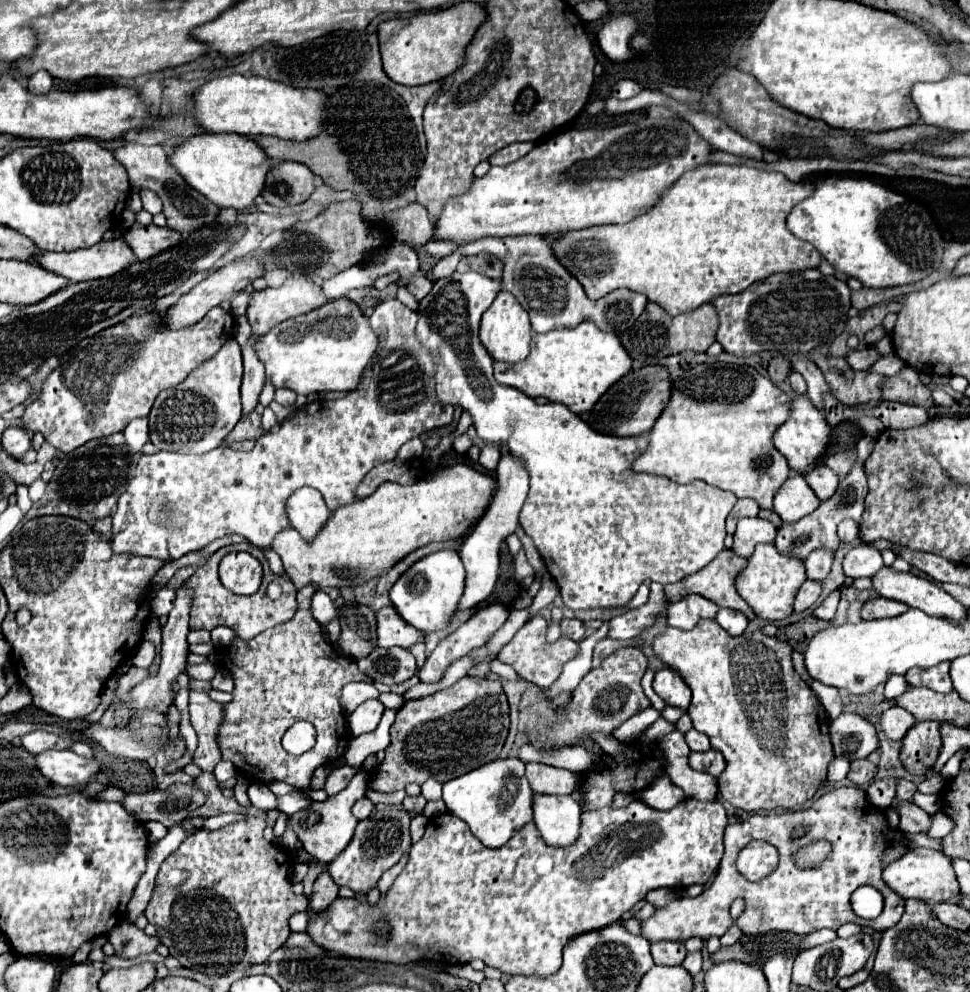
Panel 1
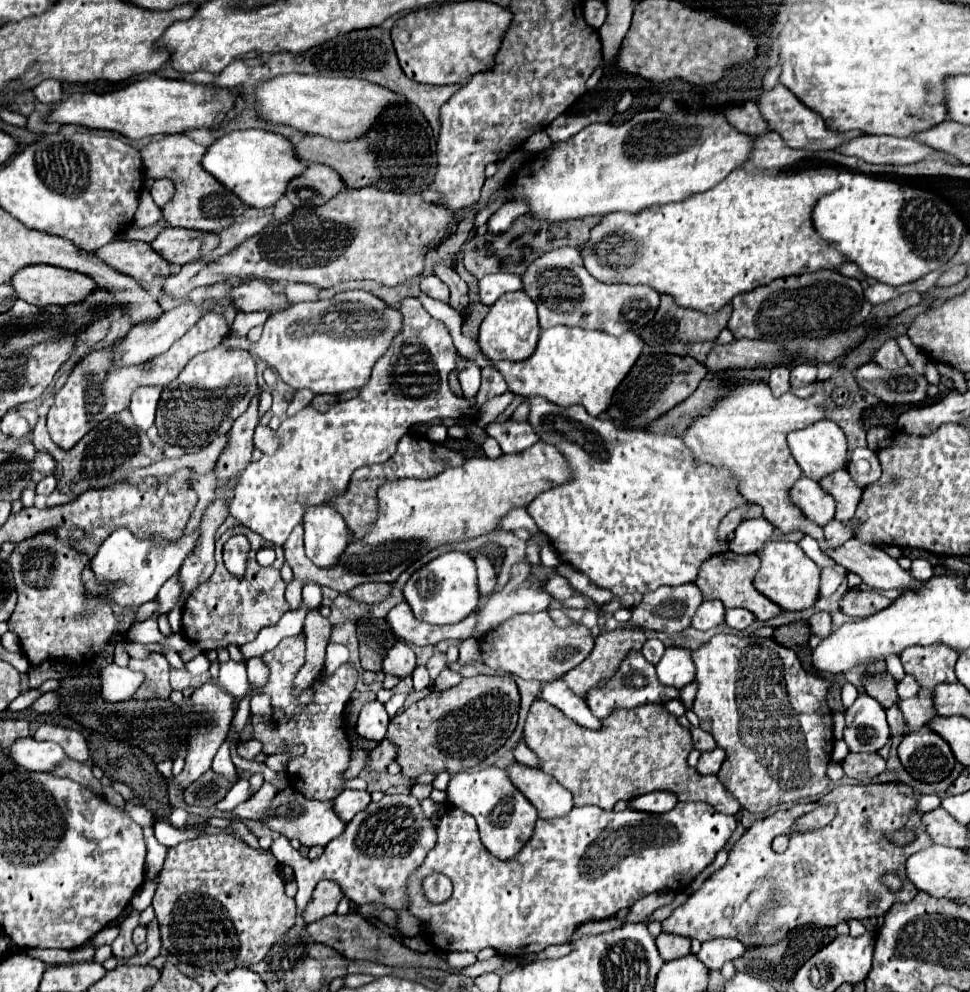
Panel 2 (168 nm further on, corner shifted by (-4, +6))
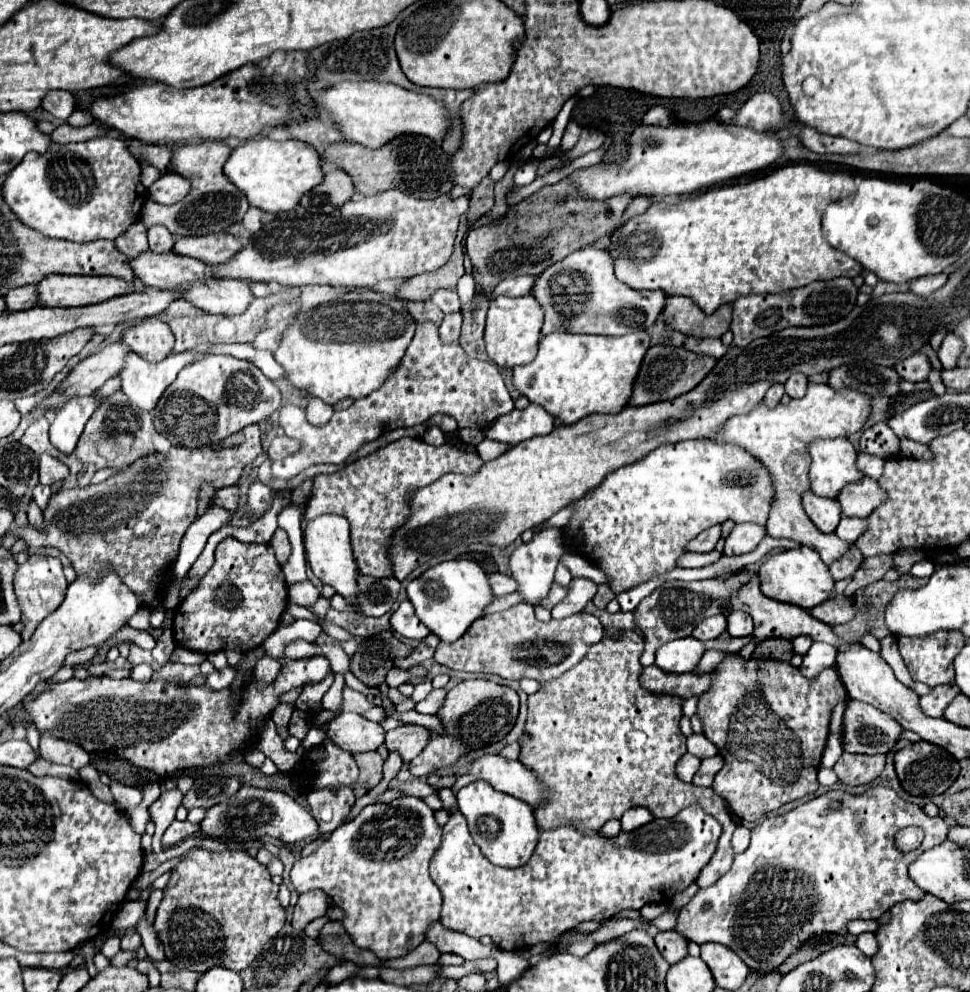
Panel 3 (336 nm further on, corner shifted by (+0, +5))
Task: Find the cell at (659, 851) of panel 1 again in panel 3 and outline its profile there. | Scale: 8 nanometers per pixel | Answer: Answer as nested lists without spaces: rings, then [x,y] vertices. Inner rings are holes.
[[[689,805],[671,819],[653,819],[635,831],[621,831],[615,837],[603,837],[599,831],[587,835],[575,825],[565,823],[539,831],[539,843],[529,863],[517,869],[503,869],[491,865],[491,861],[475,845],[465,817],[459,811],[453,811],[443,827],[443,841],[429,865],[431,879],[443,893],[443,911],[439,921],[445,929],[465,933],[473,939],[489,935],[503,951],[517,951],[521,945],[531,947],[543,941],[555,943],[563,933],[583,921],[607,921],[623,909],[641,909],[647,903],[667,903],[669,893],[673,897],[697,879],[699,871],[717,851],[719,835],[721,825],[699,805]]]

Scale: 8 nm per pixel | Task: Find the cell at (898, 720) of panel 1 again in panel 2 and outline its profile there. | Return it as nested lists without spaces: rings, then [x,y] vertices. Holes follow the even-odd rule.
[[[921,688],[917,696],[913,696],[909,700],[901,700],[899,710],[903,712],[903,718],[911,730],[921,728],[937,714],[935,706],[933,706],[933,690]]]

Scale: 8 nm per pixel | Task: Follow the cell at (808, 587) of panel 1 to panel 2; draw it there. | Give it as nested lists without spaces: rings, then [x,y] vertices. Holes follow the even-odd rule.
[[[831,566],[831,568],[823,568],[821,572],[821,596],[831,596],[839,584],[843,582],[843,578],[849,572],[843,566]]]

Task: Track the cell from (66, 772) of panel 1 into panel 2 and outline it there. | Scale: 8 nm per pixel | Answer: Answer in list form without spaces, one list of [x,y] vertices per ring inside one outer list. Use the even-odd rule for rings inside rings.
[[[31,736],[23,740],[15,740],[9,748],[11,760],[31,772],[49,772],[55,764],[59,764],[65,758],[65,752],[59,748],[59,744],[53,742],[39,742]]]

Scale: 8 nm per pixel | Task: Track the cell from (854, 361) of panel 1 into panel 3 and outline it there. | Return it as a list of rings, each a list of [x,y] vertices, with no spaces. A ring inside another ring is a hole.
[[[915,353],[907,359],[901,359],[895,363],[895,371],[905,379],[905,381],[925,381],[931,365],[925,355]]]

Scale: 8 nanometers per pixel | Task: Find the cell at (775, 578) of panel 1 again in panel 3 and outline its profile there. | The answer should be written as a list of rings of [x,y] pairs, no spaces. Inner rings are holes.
[[[799,547],[799,549],[789,549],[781,553],[773,553],[767,557],[767,561],[759,569],[759,579],[761,579],[761,591],[775,601],[791,603],[801,609],[813,609],[815,605],[823,603],[835,581],[831,581],[827,565],[821,561],[819,553],[809,547]]]

